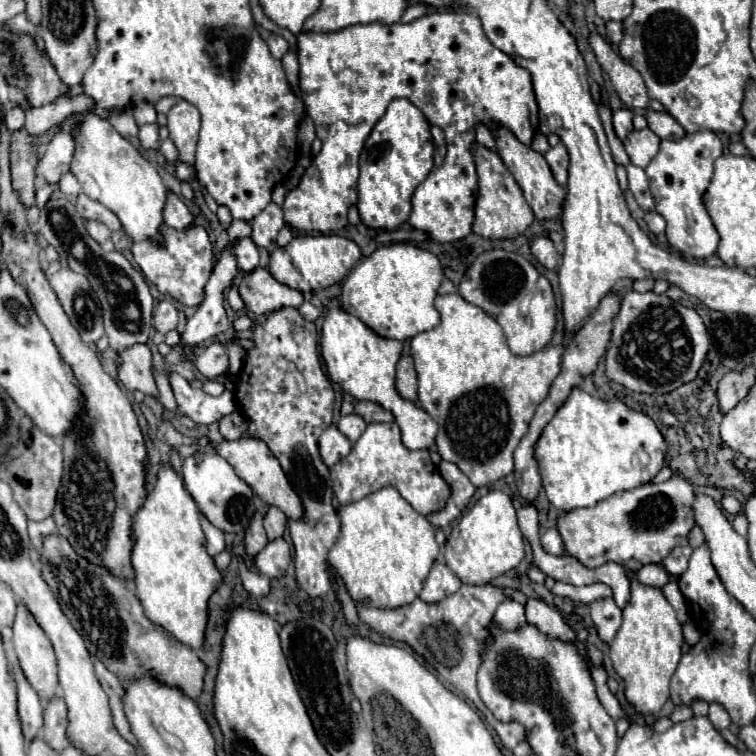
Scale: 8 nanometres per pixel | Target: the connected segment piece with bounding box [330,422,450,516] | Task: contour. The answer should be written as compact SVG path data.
M396 422L368 424L364 434L352 446L352 452L340 460L340 464L330 468L332 488L342 506L348 502L356 502L384 486L396 488L406 502L418 514L430 514L444 508L450 488L438 472L438 466L430 460L428 450L408 450L400 440L400 428Z

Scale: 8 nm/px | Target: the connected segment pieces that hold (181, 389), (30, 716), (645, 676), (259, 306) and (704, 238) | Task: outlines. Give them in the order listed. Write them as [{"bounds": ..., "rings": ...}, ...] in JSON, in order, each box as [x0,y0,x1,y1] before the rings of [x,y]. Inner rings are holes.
[{"bounds":[168,372,236,424],"rings":[[[168,372],[168,380],[174,390],[178,410],[198,424],[220,422],[222,416],[236,410],[234,394],[230,390],[214,398],[202,390],[194,390],[178,372]]]},{"bounds":[12,668,44,742],"rings":[[[12,668],[12,674],[18,682],[18,714],[22,720],[22,730],[26,742],[38,736],[40,726],[44,726],[44,704],[38,694],[32,690],[20,668]]]},{"bounds":[610,580,682,714],"rings":[[[632,580],[632,598],[624,608],[622,626],[610,644],[610,660],[624,680],[624,696],[638,714],[658,712],[670,698],[670,678],[682,654],[682,626],[660,588]]]},{"bounds":[240,268,304,316],"rings":[[[256,268],[248,274],[244,274],[240,286],[240,296],[246,304],[246,308],[250,312],[254,312],[256,316],[264,314],[264,312],[272,312],[272,310],[280,310],[284,306],[292,306],[298,308],[304,298],[298,290],[292,290],[280,282],[276,282],[276,278],[272,278],[272,274],[268,274],[266,268]]]},{"bounds":[646,132,724,258],"rings":[[[714,132],[686,134],[680,140],[662,140],[658,154],[646,166],[650,192],[656,202],[656,212],[666,220],[666,238],[672,248],[684,256],[708,258],[716,252],[718,232],[704,208],[702,196],[710,184],[714,162],[724,154],[724,144]]]}]

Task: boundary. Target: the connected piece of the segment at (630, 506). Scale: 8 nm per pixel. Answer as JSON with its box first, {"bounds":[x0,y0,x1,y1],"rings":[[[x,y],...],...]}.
{"bounds":[556,476,694,568],"rings":[[[672,476],[662,484],[644,484],[634,490],[618,492],[592,508],[578,508],[562,514],[556,522],[556,528],[564,540],[566,554],[576,558],[580,564],[588,568],[598,568],[608,562],[626,564],[628,560],[636,560],[640,564],[658,564],[664,560],[676,546],[688,544],[688,532],[694,526],[692,518],[692,502],[694,502],[694,486],[686,482],[682,476]]]}

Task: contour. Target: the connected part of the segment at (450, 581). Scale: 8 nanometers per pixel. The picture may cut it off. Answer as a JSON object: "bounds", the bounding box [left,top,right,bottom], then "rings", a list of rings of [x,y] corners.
{"bounds":[420,562,462,604],"rings":[[[434,562],[428,580],[424,582],[424,588],[420,592],[420,600],[432,604],[432,602],[440,602],[444,598],[448,598],[448,594],[454,594],[456,590],[460,590],[462,582],[448,570],[446,564],[442,562]]]}

